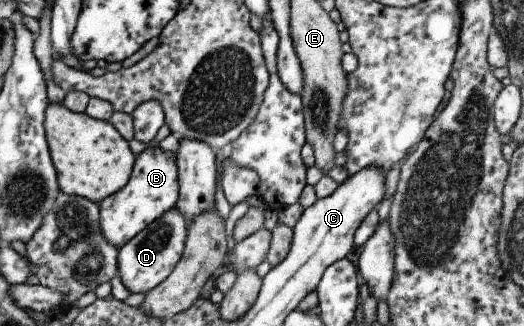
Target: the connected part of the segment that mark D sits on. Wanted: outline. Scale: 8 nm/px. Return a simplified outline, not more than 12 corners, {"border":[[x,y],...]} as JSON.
{"border":[[175,207],[116,251],[116,273],[145,294],[175,268],[187,222]]}

